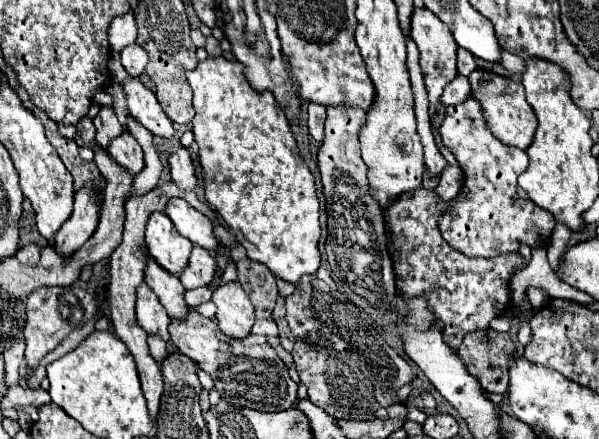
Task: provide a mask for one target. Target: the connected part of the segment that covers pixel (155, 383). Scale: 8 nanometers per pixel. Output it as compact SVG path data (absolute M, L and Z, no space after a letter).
M172 181L164 183L160 189L152 189L150 193L142 195L142 197L132 197L126 201L126 221L124 221L124 237L122 237L122 243L114 249L114 253L110 255L110 285L108 285L108 293L110 293L110 319L112 319L112 325L114 325L114 331L116 335L126 343L126 347L130 349L136 365L138 365L138 375L140 375L140 381L142 381L142 393L148 401L148 411L150 411L150 417L156 419L158 415L158 405L160 405L160 397L162 397L162 389L164 389L164 381L162 381L162 371L160 371L160 365L150 357L150 351L148 351L148 343L146 343L146 337L148 333L136 323L136 313L134 313L134 305L136 305L136 287L144 281L144 269L146 269L146 241L144 241L144 227L146 227L146 221L148 217L158 211L158 213L164 213L166 211L166 203L170 201L172 197L180 197L180 199L186 199L186 201L192 205L192 207L199 210L201 213L211 219L214 225L214 234L222 245L225 247L231 247L235 242L235 237L231 235L218 221L217 215L207 203L201 202L196 193L193 191L185 191L179 189Z

